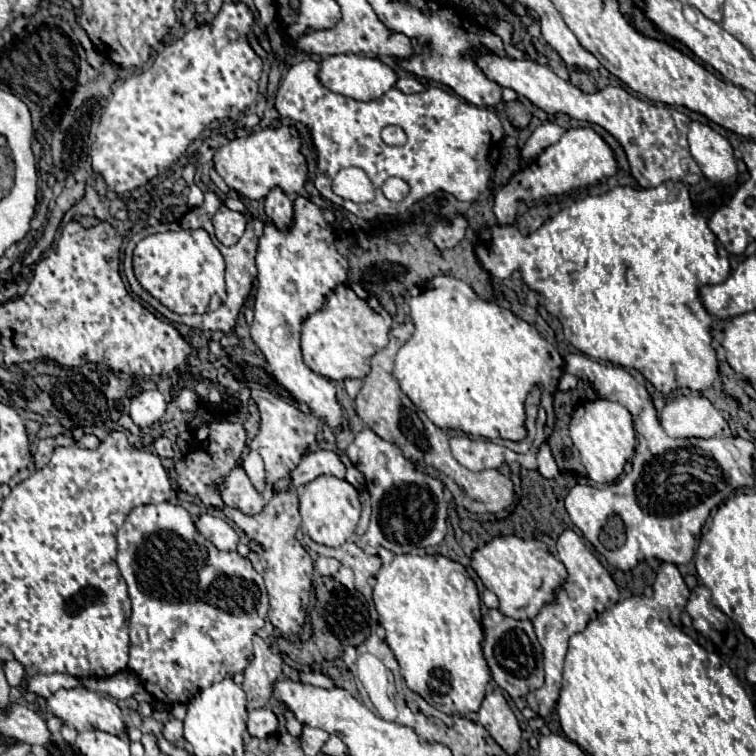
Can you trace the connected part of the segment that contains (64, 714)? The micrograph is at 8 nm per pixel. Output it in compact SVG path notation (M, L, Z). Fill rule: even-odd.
M61 688L45 698L47 712L77 728L77 732L85 730L103 730L109 734L119 734L125 730L121 710L107 696L91 692L87 688Z

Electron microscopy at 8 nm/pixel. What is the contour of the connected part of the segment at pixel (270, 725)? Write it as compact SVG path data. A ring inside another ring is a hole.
M267 708L251 710L247 720L247 730L255 738L267 738L277 730L277 716Z

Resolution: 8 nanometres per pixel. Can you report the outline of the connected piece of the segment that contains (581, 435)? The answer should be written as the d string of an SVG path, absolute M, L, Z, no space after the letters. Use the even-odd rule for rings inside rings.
M593 400L579 403L569 424L569 436L573 446L581 454L581 464L587 470L587 476L597 484L607 484L617 480L623 472L623 466L635 454L637 443L631 414L625 406L607 400Z

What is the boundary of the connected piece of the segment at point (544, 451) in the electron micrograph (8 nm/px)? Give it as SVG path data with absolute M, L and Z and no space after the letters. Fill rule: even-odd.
M543 444L537 452L537 470L545 478L555 478L559 474L559 468L557 468L557 464L553 460L553 454L551 454L547 444Z

